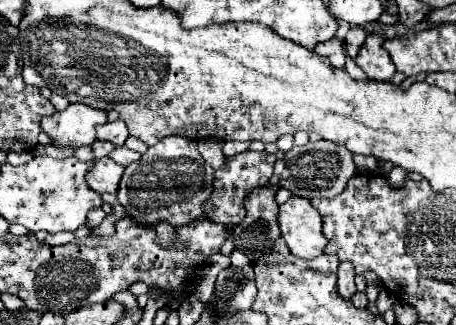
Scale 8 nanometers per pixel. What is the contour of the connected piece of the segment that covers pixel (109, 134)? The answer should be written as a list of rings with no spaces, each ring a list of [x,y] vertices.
[[[114,120],[114,122],[106,122],[104,126],[96,128],[96,138],[100,140],[108,140],[114,146],[122,146],[124,140],[128,138],[128,128],[122,120]]]

